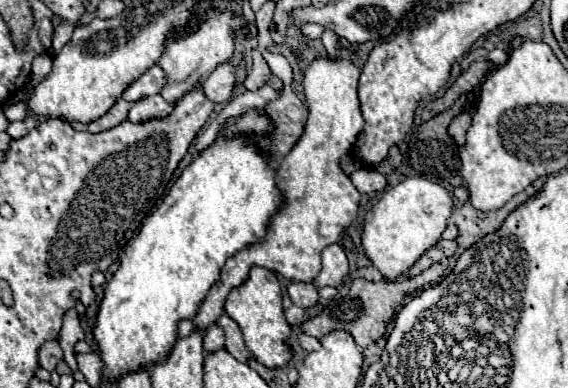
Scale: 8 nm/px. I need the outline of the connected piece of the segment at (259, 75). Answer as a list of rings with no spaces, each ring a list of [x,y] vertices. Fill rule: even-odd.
[[[253,52],[253,72],[247,76],[245,86],[247,86],[249,90],[255,90],[255,88],[259,88],[259,86],[265,84],[265,82],[269,82],[271,86],[275,86],[275,88],[279,88],[279,90],[283,88],[283,82],[281,82],[277,76],[271,74],[271,70],[269,70],[267,62],[263,60],[261,52]]]

